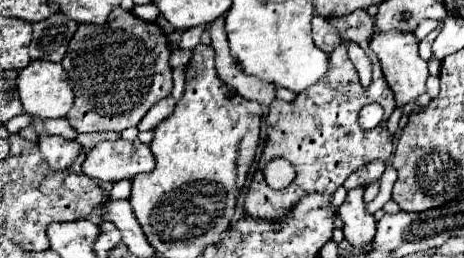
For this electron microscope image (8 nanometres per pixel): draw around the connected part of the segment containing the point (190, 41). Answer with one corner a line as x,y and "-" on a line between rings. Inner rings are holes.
197,26
195,30
185,30
181,34
181,40
179,40
179,48
181,50
193,50
197,44
199,44
199,36
203,34
205,26

